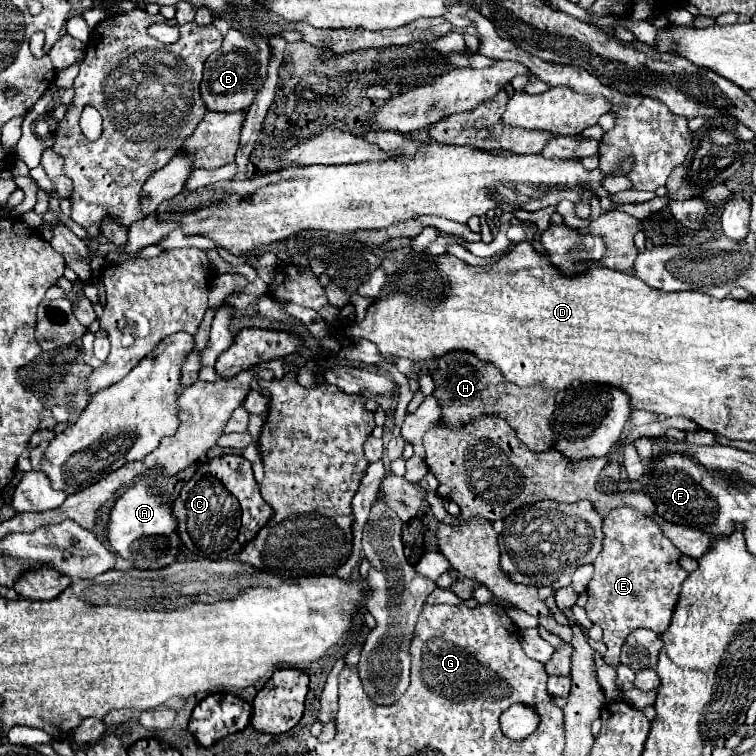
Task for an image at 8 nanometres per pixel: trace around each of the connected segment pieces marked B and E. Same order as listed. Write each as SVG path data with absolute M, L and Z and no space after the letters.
M230 28L228 34L224 36L220 50L208 56L204 64L204 78L200 82L200 92L206 110L216 110L216 112L246 110L252 104L258 88L266 80L266 66L270 52L272 48L268 46L266 38L260 40L260 52L256 52L256 48L252 48L252 44L248 44L248 40L244 40L244 36L240 36L236 28Z
M624 506L624 508L614 508L606 518L604 518L604 548L602 548L602 552L598 554L598 558L594 560L594 578L590 580L590 584L588 584L588 604L586 604L586 612L588 612L588 618L590 618L590 622L600 622L600 626L602 626L602 630L604 630L604 644L608 646L608 652L604 654L604 662L606 664L610 664L610 666L618 666L620 664L620 650L622 650L622 644L626 642L626 638L628 638L628 634L630 632L634 632L636 628L650 628L650 630L654 630L656 634L664 634L666 630L668 630L668 626L670 626L670 620L672 620L672 612L674 612L674 608L676 608L676 602L678 602L678 596L680 596L680 586L682 586L682 582L686 580L686 576L688 576L688 572L686 570L682 570L680 568L680 564L678 564L678 560L680 560L680 556L682 556L682 552L664 536L664 532L662 532L662 528L660 528L660 524L654 520L654 518L650 518L650 516L646 516L644 512L640 512L640 510L634 510L634 508L628 508L628 506Z

